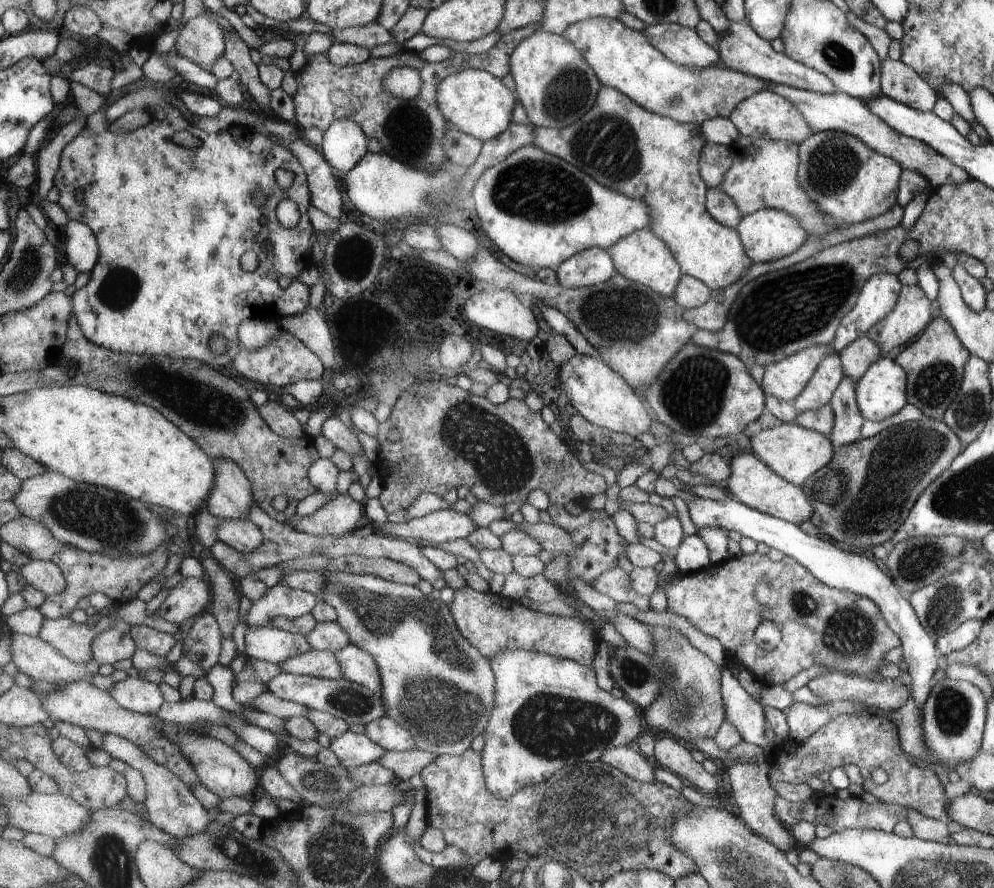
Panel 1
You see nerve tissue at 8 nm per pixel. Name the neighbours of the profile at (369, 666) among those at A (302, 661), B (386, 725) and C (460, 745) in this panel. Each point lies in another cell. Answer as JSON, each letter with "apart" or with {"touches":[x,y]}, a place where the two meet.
{"A":{"touches":[340,663]},"B":"apart","C":{"touches":[373,660]}}

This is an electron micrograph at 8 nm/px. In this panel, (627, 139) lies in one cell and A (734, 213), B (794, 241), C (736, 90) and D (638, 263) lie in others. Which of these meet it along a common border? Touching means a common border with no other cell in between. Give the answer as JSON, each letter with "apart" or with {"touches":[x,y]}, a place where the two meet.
{"A":{"touches":[713,216]},"B":{"touches":[743,245]},"C":{"touches":[647,109]},"D":{"touches":[667,248]}}

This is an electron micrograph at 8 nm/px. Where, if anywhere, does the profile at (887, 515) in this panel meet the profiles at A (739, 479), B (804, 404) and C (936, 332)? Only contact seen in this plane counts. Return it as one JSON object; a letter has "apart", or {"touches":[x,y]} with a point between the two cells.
{"A":{"touches":[807,499]},"B":"apart","C":{"touches":[931,418]}}

